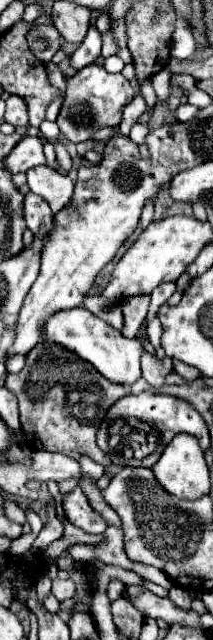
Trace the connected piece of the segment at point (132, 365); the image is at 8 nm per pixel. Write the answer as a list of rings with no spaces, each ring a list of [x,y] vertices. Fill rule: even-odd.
[[[73,308],[67,312],[57,312],[43,328],[43,340],[55,340],[55,344],[63,344],[63,348],[75,352],[83,360],[91,362],[109,382],[115,384],[133,384],[141,378],[139,368],[139,352],[143,352],[143,344],[133,338],[125,338],[115,332],[109,324],[103,324],[95,314],[85,308]]]

